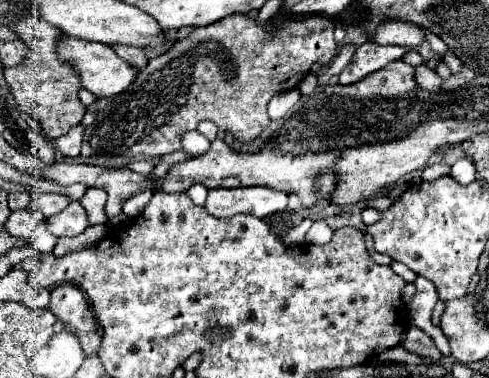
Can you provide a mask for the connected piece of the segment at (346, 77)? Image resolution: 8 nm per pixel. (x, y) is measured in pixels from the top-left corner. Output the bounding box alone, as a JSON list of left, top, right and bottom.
[339,41,405,85]

